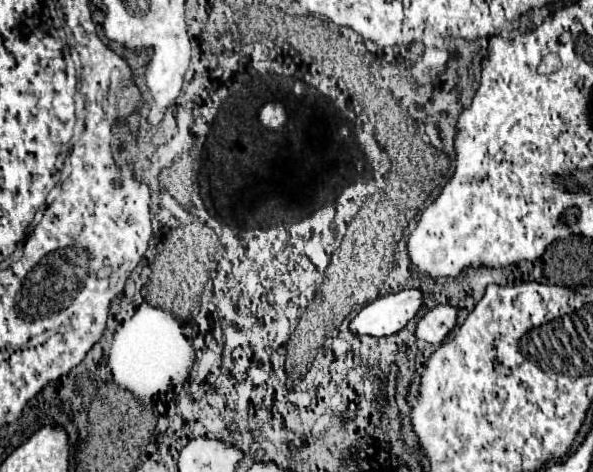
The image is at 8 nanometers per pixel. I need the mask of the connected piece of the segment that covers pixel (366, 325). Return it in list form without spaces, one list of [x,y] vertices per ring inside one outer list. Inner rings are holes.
[[[404,288],[394,294],[380,296],[376,302],[368,304],[356,318],[352,318],[350,328],[358,334],[368,336],[390,336],[400,332],[424,306],[426,296],[422,288]]]

